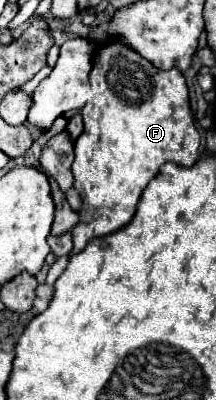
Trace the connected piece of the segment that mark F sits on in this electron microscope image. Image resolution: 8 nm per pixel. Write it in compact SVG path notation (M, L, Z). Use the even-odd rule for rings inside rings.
M111 43L111 45L105 45L101 49L97 49L95 53L95 61L93 61L93 71L91 71L91 101L85 103L85 107L81 109L81 115L83 115L83 121L85 121L85 131L77 137L75 141L75 161L73 161L73 177L75 177L75 189L79 191L81 195L81 209L77 211L79 213L79 223L77 227L73 227L73 253L79 253L81 249L85 249L85 245L95 239L95 237L103 237L103 235L111 235L115 231L119 231L121 227L125 227L133 215L135 215L135 209L137 209L137 203L141 199L141 193L143 189L149 185L149 181L159 173L161 165L165 163L177 163L177 165L183 165L183 167L191 167L197 163L199 159L199 131L195 129L195 123L193 123L193 113L191 113L191 107L189 107L189 91L187 91L187 85L185 85L185 77L181 75L181 71L177 69L169 69L169 71L161 71L157 67L153 67L147 59L141 59L133 49L125 47L123 43Z

